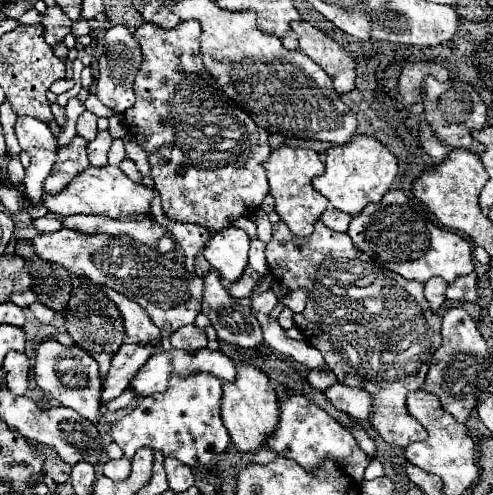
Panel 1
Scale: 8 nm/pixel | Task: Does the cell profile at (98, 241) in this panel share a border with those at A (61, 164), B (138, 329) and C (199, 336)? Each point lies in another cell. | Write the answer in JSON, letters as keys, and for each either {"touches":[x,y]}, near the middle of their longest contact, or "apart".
{"A":"apart","B":{"touches":[136,302]},"C":{"touches":[181,326]}}

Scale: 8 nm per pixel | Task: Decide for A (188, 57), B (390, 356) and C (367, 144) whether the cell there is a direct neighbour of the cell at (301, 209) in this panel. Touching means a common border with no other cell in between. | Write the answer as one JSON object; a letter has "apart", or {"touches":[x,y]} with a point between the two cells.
{"A":{"touches":[265,171]},"B":{"touches":[297,234]},"C":{"touches":[315,188]}}

